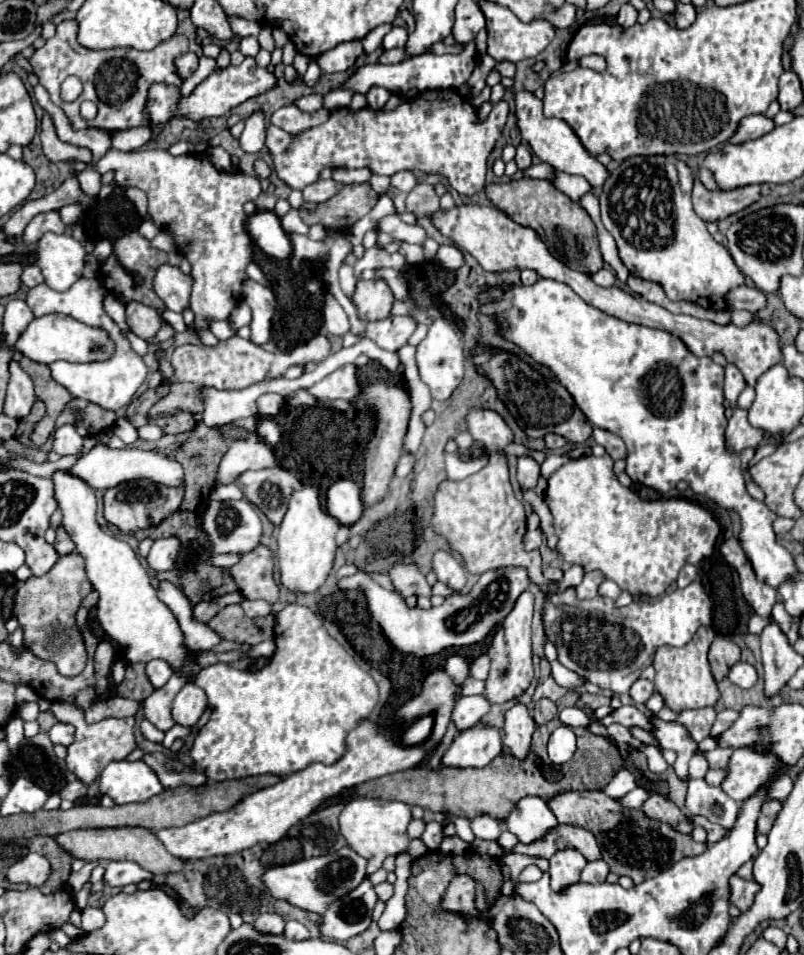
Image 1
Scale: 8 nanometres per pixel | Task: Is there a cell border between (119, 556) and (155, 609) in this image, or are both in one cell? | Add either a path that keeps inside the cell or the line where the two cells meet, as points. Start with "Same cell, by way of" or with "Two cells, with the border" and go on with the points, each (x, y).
Same cell, by way of (127, 587)

